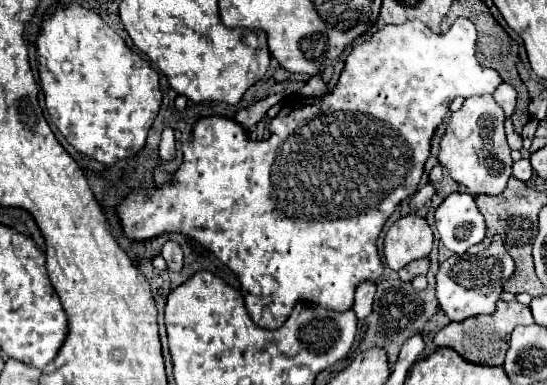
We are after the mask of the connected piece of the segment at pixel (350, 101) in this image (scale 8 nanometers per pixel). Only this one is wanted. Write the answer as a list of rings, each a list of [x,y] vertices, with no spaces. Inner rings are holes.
[[[457,18],[445,34],[433,32],[431,28],[427,28],[419,20],[411,20],[411,22],[405,22],[399,26],[385,26],[383,30],[373,34],[367,42],[357,44],[351,50],[333,92],[319,96],[319,98],[297,96],[297,98],[285,102],[283,108],[279,110],[279,114],[271,120],[271,138],[267,138],[267,140],[257,142],[257,140],[247,138],[245,130],[237,122],[233,122],[231,118],[223,118],[223,116],[201,118],[195,124],[193,138],[183,144],[183,162],[177,168],[177,172],[173,174],[173,178],[165,186],[161,184],[157,188],[133,190],[117,204],[117,216],[121,220],[123,234],[133,242],[145,242],[145,240],[157,238],[161,234],[175,234],[175,232],[197,240],[201,246],[211,250],[225,266],[229,266],[237,274],[237,278],[241,282],[241,294],[245,300],[245,308],[247,308],[251,320],[259,328],[265,328],[265,330],[281,328],[285,324],[285,320],[289,318],[289,314],[293,312],[297,302],[323,306],[323,308],[329,308],[335,312],[351,310],[355,288],[363,282],[375,282],[383,274],[383,264],[381,264],[381,256],[377,250],[377,238],[379,238],[381,228],[387,222],[387,218],[395,212],[397,204],[403,198],[413,196],[417,192],[419,180],[423,176],[423,166],[431,154],[431,138],[433,138],[437,126],[443,122],[445,114],[449,112],[449,104],[457,96],[469,98],[475,94],[493,94],[495,88],[503,82],[497,70],[485,68],[477,62],[475,40],[477,40],[475,24],[467,18]]]

